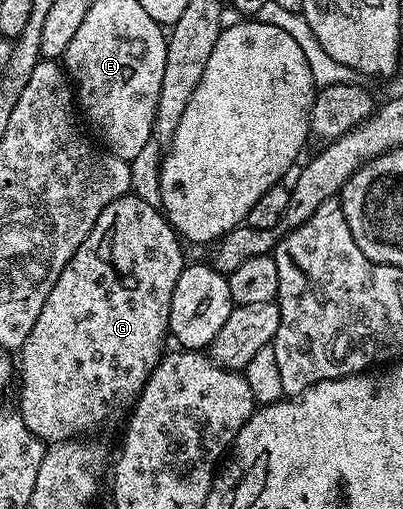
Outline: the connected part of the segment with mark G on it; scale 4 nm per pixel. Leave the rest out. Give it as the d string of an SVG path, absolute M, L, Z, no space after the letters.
M133 192L126 194L123 198L112 200L104 212L92 224L92 232L84 236L84 244L76 248L72 260L60 272L52 292L48 292L48 300L44 300L44 308L40 308L40 316L36 316L36 324L32 324L32 332L28 332L28 340L24 340L20 351L20 378L22 374L22 391L18 394L16 409L21 414L24 424L41 438L43 443L53 444L77 439L85 430L90 430L93 426L98 426L117 406L133 403L137 399L138 393L144 388L144 384L150 379L150 374L158 366L161 360L166 338L168 342L168 331L170 329L170 309L172 308L172 292L176 288L176 280L180 280L180 272L184 265L182 259L183 243L178 237L178 233L170 226L170 221L162 213L159 207L152 204L144 204L144 200L137 198Z

